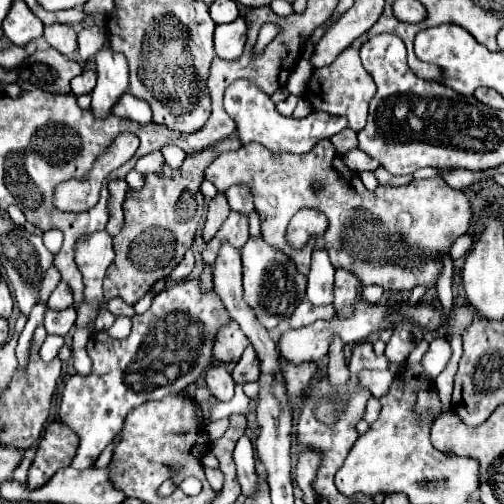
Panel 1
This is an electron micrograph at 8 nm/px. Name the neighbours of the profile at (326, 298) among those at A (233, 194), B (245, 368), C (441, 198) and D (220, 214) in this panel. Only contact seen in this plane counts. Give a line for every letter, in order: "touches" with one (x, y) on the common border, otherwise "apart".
A: apart
B: apart
C: touches (327, 257)
D: apart

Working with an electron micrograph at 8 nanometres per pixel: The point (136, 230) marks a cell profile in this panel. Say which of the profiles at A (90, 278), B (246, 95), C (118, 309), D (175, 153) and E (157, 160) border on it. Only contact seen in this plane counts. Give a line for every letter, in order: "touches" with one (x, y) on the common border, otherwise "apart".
A: touches (107, 268)
B: touches (238, 138)
C: touches (120, 297)
D: touches (177, 167)
E: touches (157, 174)

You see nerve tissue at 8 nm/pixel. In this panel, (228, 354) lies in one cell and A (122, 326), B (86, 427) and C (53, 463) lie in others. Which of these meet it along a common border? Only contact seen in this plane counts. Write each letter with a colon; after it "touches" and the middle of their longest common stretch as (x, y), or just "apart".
A: apart
B: touches (214, 339)
C: apart

